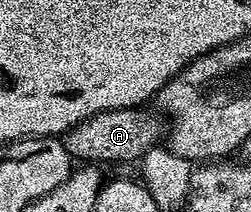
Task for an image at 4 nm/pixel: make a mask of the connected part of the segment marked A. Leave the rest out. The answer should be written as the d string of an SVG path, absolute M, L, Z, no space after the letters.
M146 109L108 110L93 114L87 120L75 124L63 135L69 157L85 164L101 162L136 163L148 150L156 147L163 138L163 122L146 113Z

